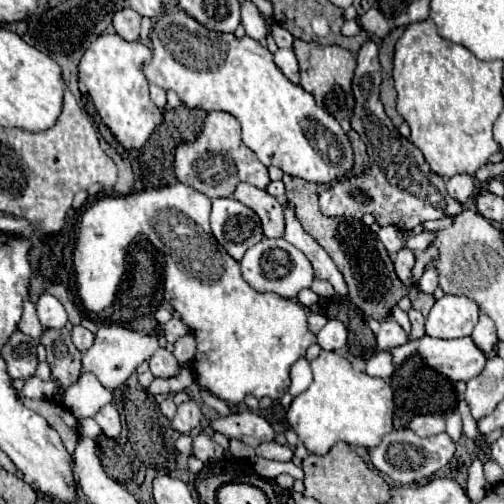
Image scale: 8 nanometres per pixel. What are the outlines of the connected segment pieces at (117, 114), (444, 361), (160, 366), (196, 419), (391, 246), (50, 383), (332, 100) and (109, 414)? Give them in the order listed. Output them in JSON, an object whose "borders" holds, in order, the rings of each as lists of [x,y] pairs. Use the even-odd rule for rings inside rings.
{"borders":[[[[102,34],[82,54],[78,70],[80,80],[114,138],[126,148],[142,148],[152,130],[162,122],[162,110],[148,96],[148,80],[140,72],[140,64],[150,60],[150,48],[140,42],[126,42],[116,34]]],[[[422,336],[416,340],[408,340],[402,346],[396,346],[390,350],[392,354],[392,362],[398,366],[402,364],[406,358],[410,356],[420,356],[430,368],[434,368],[436,372],[440,372],[442,376],[450,378],[452,382],[460,382],[460,380],[470,380],[474,378],[486,362],[486,356],[474,346],[474,342],[470,338],[454,338],[454,340],[438,340],[438,338],[430,338],[430,336]]],[[[158,348],[156,354],[152,354],[152,358],[148,360],[150,364],[150,372],[154,376],[160,376],[160,378],[170,378],[178,372],[178,360],[174,358],[174,354],[166,348]]],[[[188,400],[178,406],[174,418],[170,420],[170,426],[180,434],[190,434],[200,424],[200,420],[202,420],[200,406],[194,400]]],[[[380,226],[380,230],[376,232],[380,242],[386,246],[386,250],[390,252],[390,256],[394,256],[400,248],[404,248],[404,232],[396,226]]],[[[30,376],[24,384],[24,388],[20,390],[20,396],[24,398],[32,398],[32,400],[50,400],[54,398],[58,390],[58,382],[52,380],[42,380],[38,376]]],[[[294,40],[294,52],[300,64],[300,86],[310,92],[316,98],[316,104],[328,110],[328,114],[332,114],[338,122],[348,120],[354,108],[354,96],[350,88],[356,68],[354,54],[340,46],[320,46],[316,42],[304,40]]],[[[106,404],[104,408],[100,408],[96,414],[94,414],[94,420],[98,422],[98,426],[102,428],[102,432],[110,438],[118,438],[120,430],[122,430],[122,424],[120,424],[120,414],[118,410],[112,406],[112,404]]]]}

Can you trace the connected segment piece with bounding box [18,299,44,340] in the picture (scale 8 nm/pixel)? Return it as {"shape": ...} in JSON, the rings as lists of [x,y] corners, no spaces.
{"shape":[[[25,299],[24,301],[22,320],[20,320],[18,328],[20,328],[24,334],[32,336],[34,340],[38,340],[38,338],[40,338],[40,334],[44,334],[44,326],[40,326],[35,305],[29,299]]]}

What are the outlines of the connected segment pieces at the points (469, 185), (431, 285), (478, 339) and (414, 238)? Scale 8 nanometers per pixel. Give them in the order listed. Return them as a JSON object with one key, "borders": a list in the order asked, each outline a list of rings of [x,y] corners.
{"borders":[[[[454,174],[446,180],[446,186],[452,198],[456,198],[460,204],[466,204],[474,192],[474,178],[470,174]]],[[[424,270],[422,280],[420,280],[418,286],[424,294],[432,294],[436,290],[436,272],[434,270]]],[[[480,314],[480,322],[476,324],[470,338],[476,342],[476,346],[480,346],[480,350],[484,350],[484,354],[490,354],[492,346],[498,342],[494,322],[486,314]]],[[[426,230],[422,234],[410,234],[406,238],[406,246],[410,250],[426,250],[428,244],[432,242],[432,238],[434,238],[434,232],[426,232]]]]}

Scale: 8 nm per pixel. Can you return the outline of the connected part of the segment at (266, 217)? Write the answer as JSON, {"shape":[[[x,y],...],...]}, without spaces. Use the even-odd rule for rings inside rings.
{"shape":[[[240,184],[236,192],[232,194],[236,200],[244,202],[248,208],[252,208],[258,218],[262,220],[264,236],[268,238],[280,238],[284,234],[284,214],[274,196],[270,196],[266,190],[258,190],[252,184]]]}

